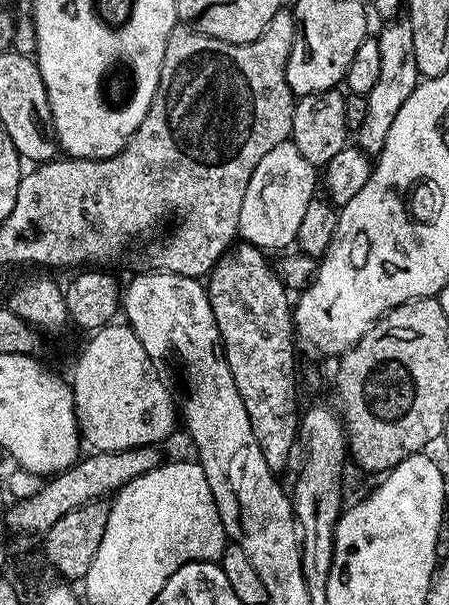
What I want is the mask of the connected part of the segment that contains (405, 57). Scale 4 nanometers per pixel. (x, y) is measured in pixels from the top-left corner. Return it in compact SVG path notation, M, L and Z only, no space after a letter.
M392 20L382 25L384 27L375 35L378 40L378 53L381 54L378 80L367 94L367 113L362 126L354 132L355 145L369 156L380 155L386 144L386 136L394 124L394 116L398 116L398 108L406 104L410 92L414 92L414 88L422 80L418 63L414 60L414 32L410 32L407 20L398 21Z

